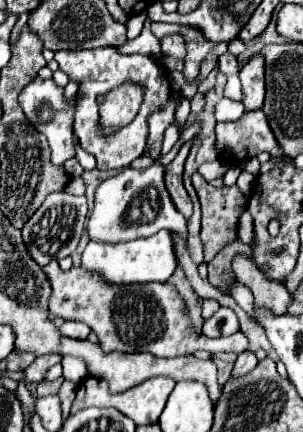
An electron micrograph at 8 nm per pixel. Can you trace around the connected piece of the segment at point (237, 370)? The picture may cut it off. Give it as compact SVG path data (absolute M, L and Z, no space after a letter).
M250 351L240 353L240 355L238 355L238 361L236 361L236 367L234 367L234 371L232 371L232 377L236 377L236 375L246 375L248 371L252 371L252 369L256 367L256 363L258 363L258 359L256 359L254 353L250 353Z

